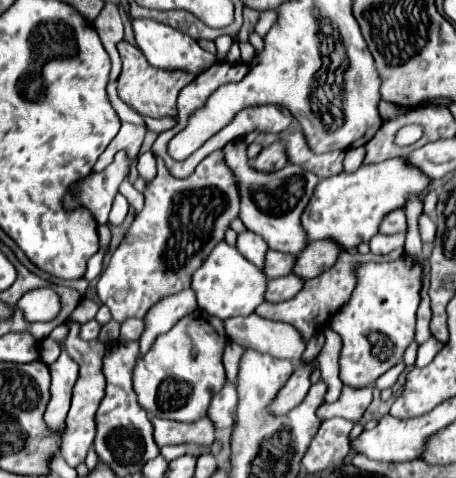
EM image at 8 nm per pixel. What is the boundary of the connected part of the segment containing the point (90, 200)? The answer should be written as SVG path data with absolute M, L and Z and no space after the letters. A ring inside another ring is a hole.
M118 152L116 160L104 172L92 172L88 178L82 178L70 186L72 196L80 206L88 208L97 223L107 222L113 200L120 182L128 174L126 152Z

